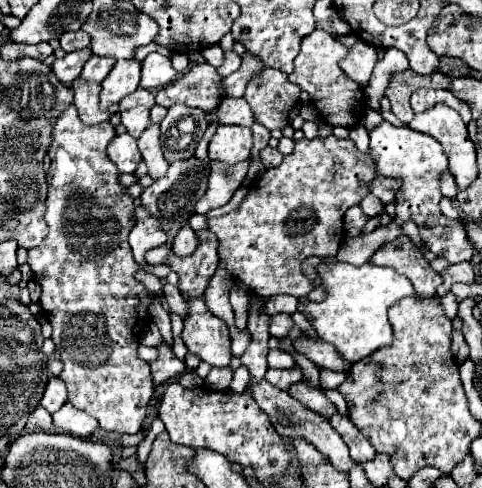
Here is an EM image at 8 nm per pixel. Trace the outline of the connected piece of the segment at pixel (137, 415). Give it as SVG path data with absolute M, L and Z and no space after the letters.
M70 105L56 119L52 145L48 151L52 165L48 171L48 199L44 217L50 233L38 247L28 251L28 265L34 271L36 283L42 287L40 307L54 329L52 341L64 363L60 379L64 379L68 387L68 401L98 419L100 427L106 431L138 433L146 419L146 405L154 395L150 365L138 357L138 337L144 323L150 321L148 309L152 303L152 293L134 277L140 269L128 245L128 233L134 227L134 205L132 197L128 195L128 187L118 181L118 169L106 155L106 147L114 137L116 131L108 121L84 125L78 119L74 105Z

